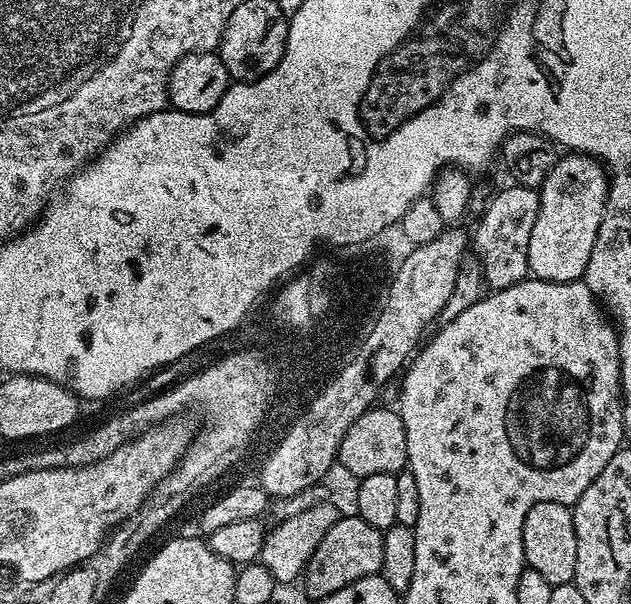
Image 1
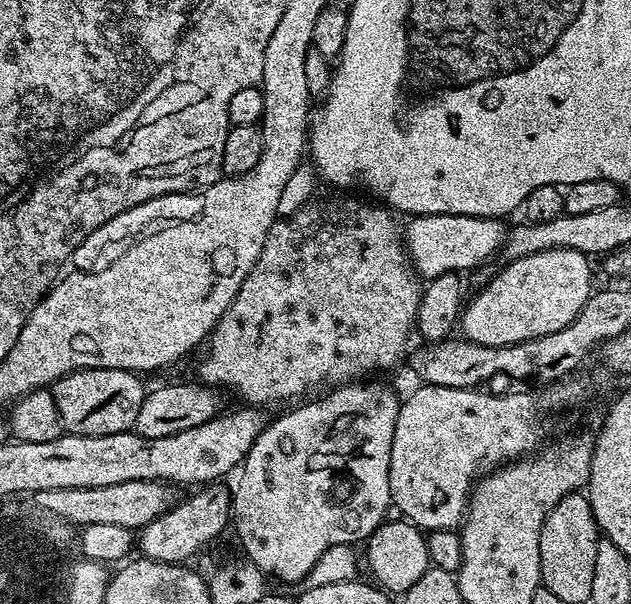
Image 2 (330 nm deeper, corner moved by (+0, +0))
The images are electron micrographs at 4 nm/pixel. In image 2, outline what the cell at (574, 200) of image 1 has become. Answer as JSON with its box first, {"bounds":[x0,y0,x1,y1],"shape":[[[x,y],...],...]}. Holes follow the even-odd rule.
{"bounds":[458,248,594,346],"shape":[[[555,248],[554,250],[542,250],[538,254],[530,254],[529,256],[523,256],[517,260],[505,263],[504,269],[489,282],[488,286],[481,292],[480,296],[476,297],[468,307],[463,311],[463,314],[459,317],[458,324],[462,329],[464,327],[463,335],[469,340],[473,340],[475,344],[485,344],[486,346],[506,346],[507,344],[517,344],[523,340],[537,340],[540,336],[546,334],[554,334],[558,330],[562,330],[566,326],[570,326],[570,322],[574,322],[576,315],[582,310],[582,306],[586,306],[588,297],[592,295],[594,291],[594,285],[592,285],[592,264],[593,261],[589,257],[582,255],[578,250],[568,250],[566,248]]]}

